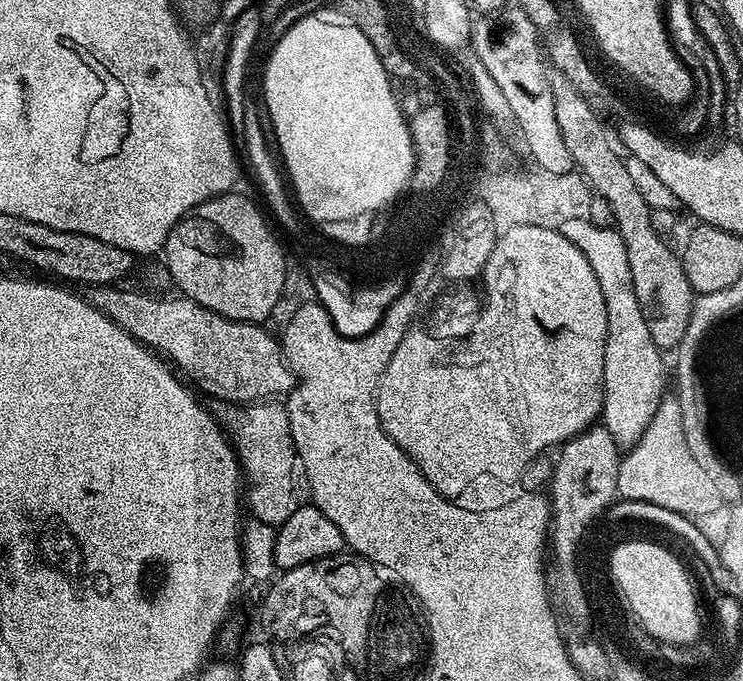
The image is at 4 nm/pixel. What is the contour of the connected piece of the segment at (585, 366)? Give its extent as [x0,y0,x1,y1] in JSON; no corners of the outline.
[389,225,608,496]

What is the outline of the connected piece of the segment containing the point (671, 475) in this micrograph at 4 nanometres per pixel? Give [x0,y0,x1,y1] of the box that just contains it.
[616,394,722,518]

